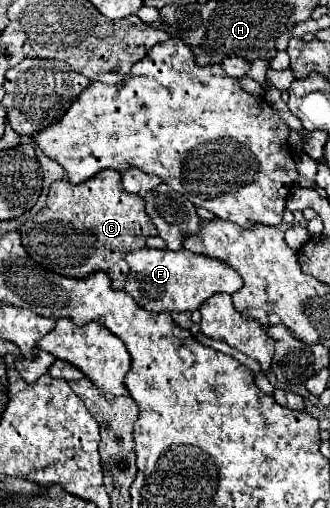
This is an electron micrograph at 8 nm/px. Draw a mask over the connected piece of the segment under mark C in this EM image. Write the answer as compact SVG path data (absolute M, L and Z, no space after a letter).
M104 169L96 173L90 181L80 183L80 185L72 185L68 181L52 183L46 207L38 211L34 219L26 221L20 227L22 245L28 253L36 253L36 263L66 277L86 277L94 273L96 269L100 269L108 273L114 289L124 289L124 281L128 275L128 265L124 261L126 253L144 247L146 239L154 233L156 233L156 227L152 225L150 217L144 211L142 197L126 193L120 181L120 173L112 169Z

